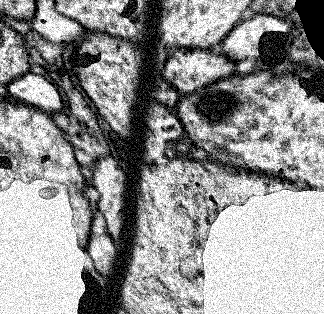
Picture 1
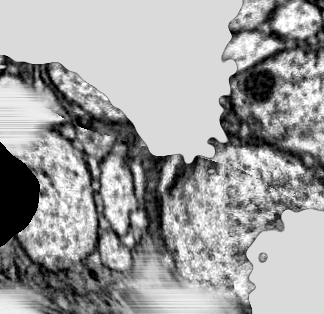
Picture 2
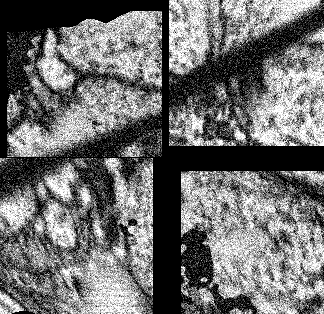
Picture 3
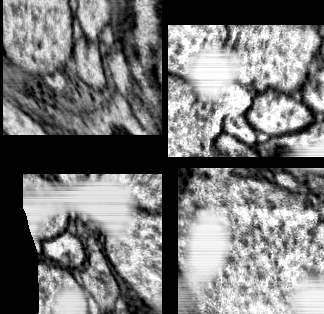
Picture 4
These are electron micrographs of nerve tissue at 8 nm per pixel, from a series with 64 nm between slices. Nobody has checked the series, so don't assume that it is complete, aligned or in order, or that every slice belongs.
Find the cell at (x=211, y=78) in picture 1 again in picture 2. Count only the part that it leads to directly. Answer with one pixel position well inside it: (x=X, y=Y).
(x=237, y=53)

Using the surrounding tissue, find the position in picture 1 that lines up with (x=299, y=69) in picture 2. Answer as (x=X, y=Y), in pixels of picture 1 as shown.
(x=270, y=98)

